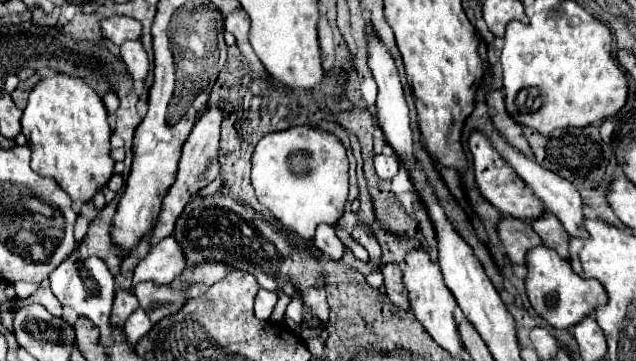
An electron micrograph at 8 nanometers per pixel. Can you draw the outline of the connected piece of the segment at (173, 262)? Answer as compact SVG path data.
M170 235L162 239L156 247L148 251L148 255L138 263L134 271L134 285L140 281L156 281L156 283L172 283L184 269L188 261L180 243Z

